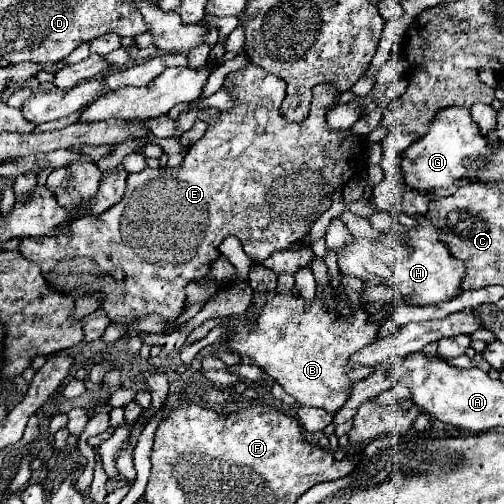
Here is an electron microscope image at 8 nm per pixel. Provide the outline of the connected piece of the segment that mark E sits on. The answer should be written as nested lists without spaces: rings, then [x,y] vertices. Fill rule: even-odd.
[[[252,62],[230,72],[224,80],[224,88],[232,96],[232,110],[220,112],[218,118],[208,122],[208,130],[188,148],[180,168],[144,168],[142,172],[130,174],[122,202],[104,214],[74,220],[74,224],[68,224],[70,230],[60,236],[24,238],[20,242],[18,250],[22,256],[40,264],[44,278],[54,290],[64,292],[74,300],[98,292],[104,302],[102,310],[106,310],[114,324],[128,324],[146,314],[176,320],[188,304],[186,286],[208,278],[210,266],[220,256],[216,246],[220,246],[224,238],[234,234],[242,242],[250,260],[260,264],[274,252],[288,250],[294,242],[302,240],[310,232],[314,220],[328,210],[330,196],[358,176],[358,170],[364,170],[366,142],[358,138],[354,140],[350,130],[332,130],[324,120],[324,112],[338,106],[340,92],[334,84],[324,82],[314,88],[312,110],[302,124],[292,124],[278,112],[278,106],[286,96],[286,82]],[[112,268],[122,268],[126,272],[124,282],[118,284],[108,276]]]

